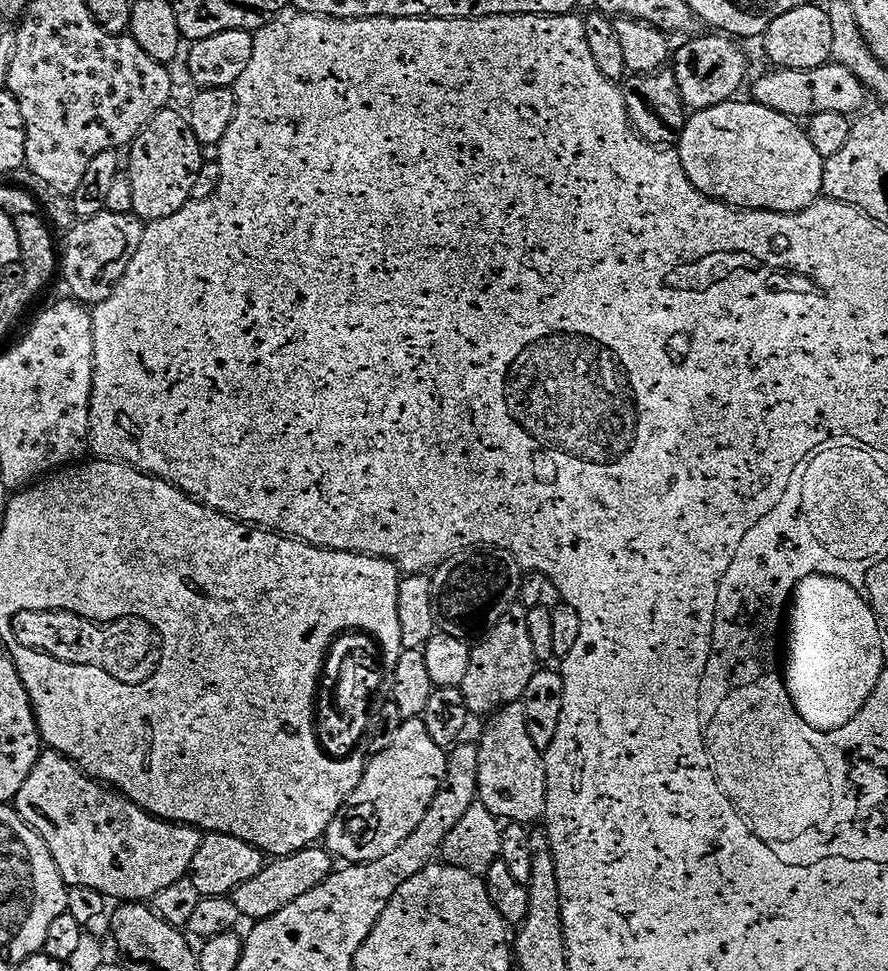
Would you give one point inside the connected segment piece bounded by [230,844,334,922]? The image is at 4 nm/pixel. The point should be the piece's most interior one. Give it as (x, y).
(274, 885)

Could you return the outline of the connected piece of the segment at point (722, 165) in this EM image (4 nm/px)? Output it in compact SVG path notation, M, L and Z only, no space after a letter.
M728 100L725 104L712 104L701 112L693 111L678 136L682 166L692 185L717 201L744 210L783 212L807 208L821 199L823 192L820 191L826 188L825 157L814 150L814 142L810 142L807 131L795 119L769 107L767 103L756 103L760 104L751 104L748 100Z

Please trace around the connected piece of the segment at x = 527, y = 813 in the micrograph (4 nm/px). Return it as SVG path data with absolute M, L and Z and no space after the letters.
M523 703L509 704L497 711L491 717L492 728L484 732L484 738L478 742L480 749L480 766L478 780L480 786L478 796L487 804L495 816L504 822L529 822L535 816L539 817L544 810L544 794L546 791L546 777L542 763L541 749L535 748L528 738L528 720L524 717Z

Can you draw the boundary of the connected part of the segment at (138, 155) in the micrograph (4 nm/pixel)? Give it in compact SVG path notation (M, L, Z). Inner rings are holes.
M169 106L157 112L127 149L126 176L128 172L128 188L132 191L130 208L145 222L166 218L193 199L196 179L200 176L202 146L194 138L187 115L183 111L175 112L174 108Z

